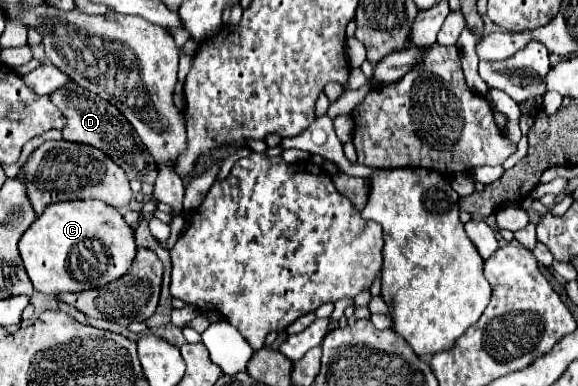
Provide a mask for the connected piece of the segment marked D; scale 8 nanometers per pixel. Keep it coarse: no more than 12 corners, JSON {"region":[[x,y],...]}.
{"region":[[75,81],[49,97],[63,139],[105,151],[131,181],[157,179],[155,159],[117,107]]}

